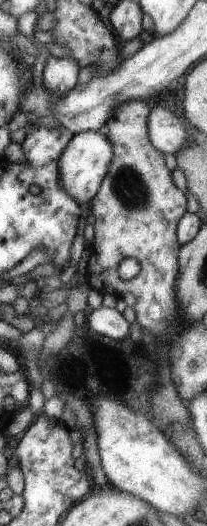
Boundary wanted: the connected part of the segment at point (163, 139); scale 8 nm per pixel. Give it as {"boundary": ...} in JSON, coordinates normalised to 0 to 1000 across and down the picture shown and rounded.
{"boundary":[[[729,196],[715,222],[720,270],[787,293],[845,297],[855,287],[913,276],[903,240],[802,205]]]}

